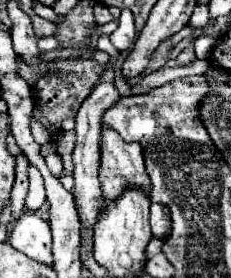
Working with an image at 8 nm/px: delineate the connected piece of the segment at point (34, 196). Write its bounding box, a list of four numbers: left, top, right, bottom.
[25,166,45,206]

